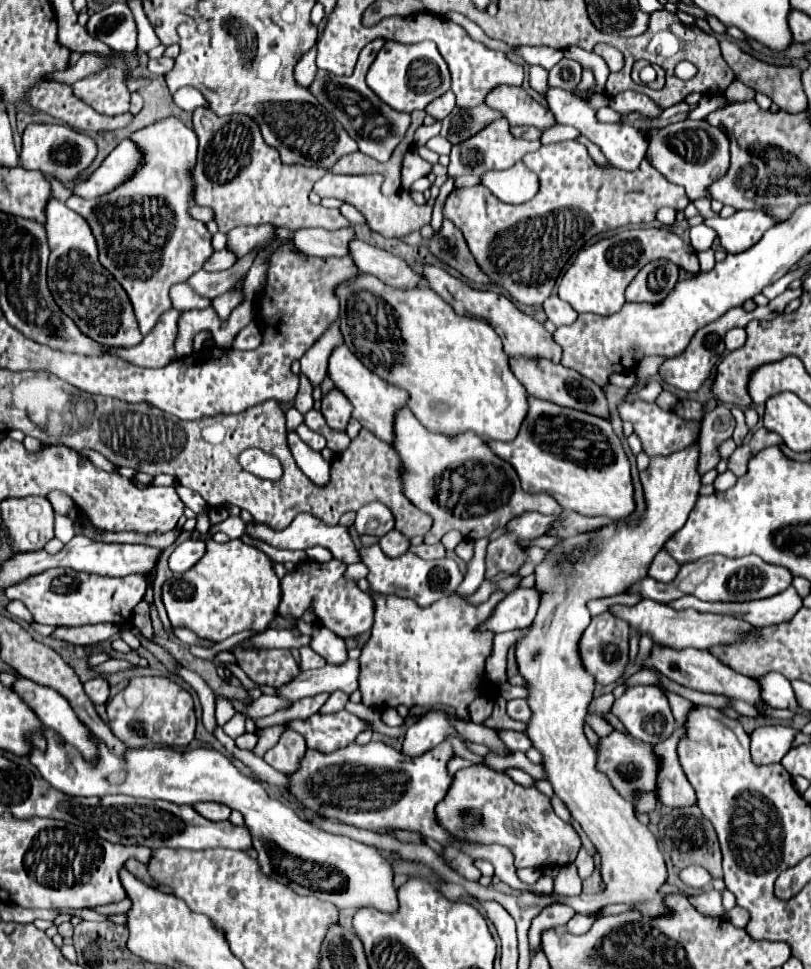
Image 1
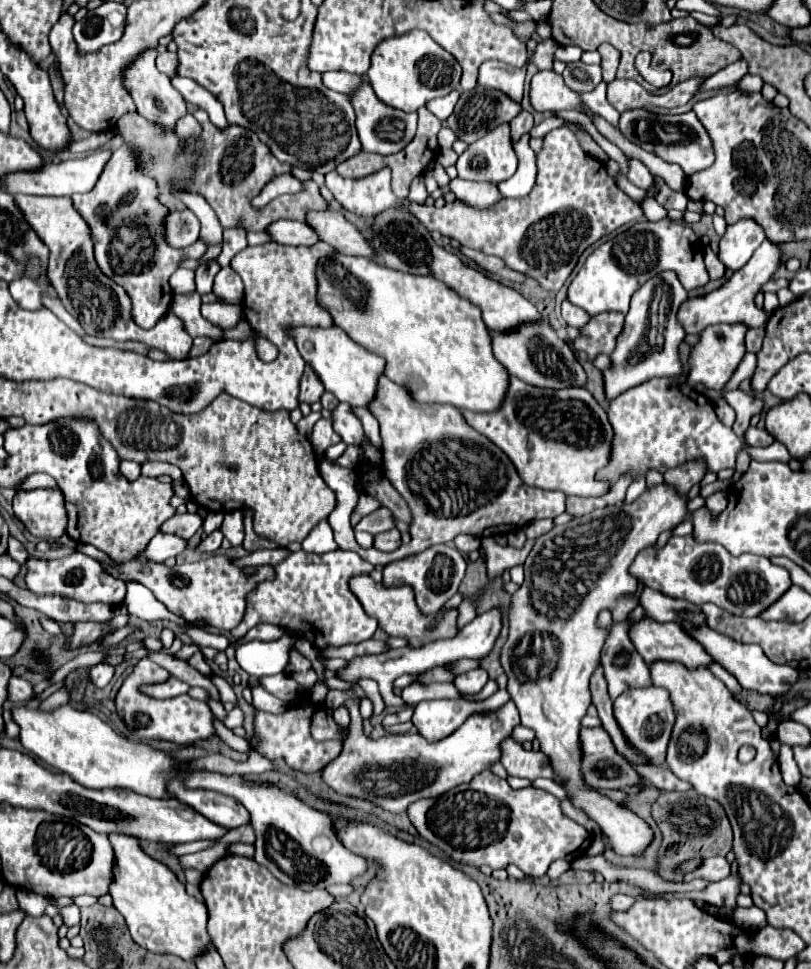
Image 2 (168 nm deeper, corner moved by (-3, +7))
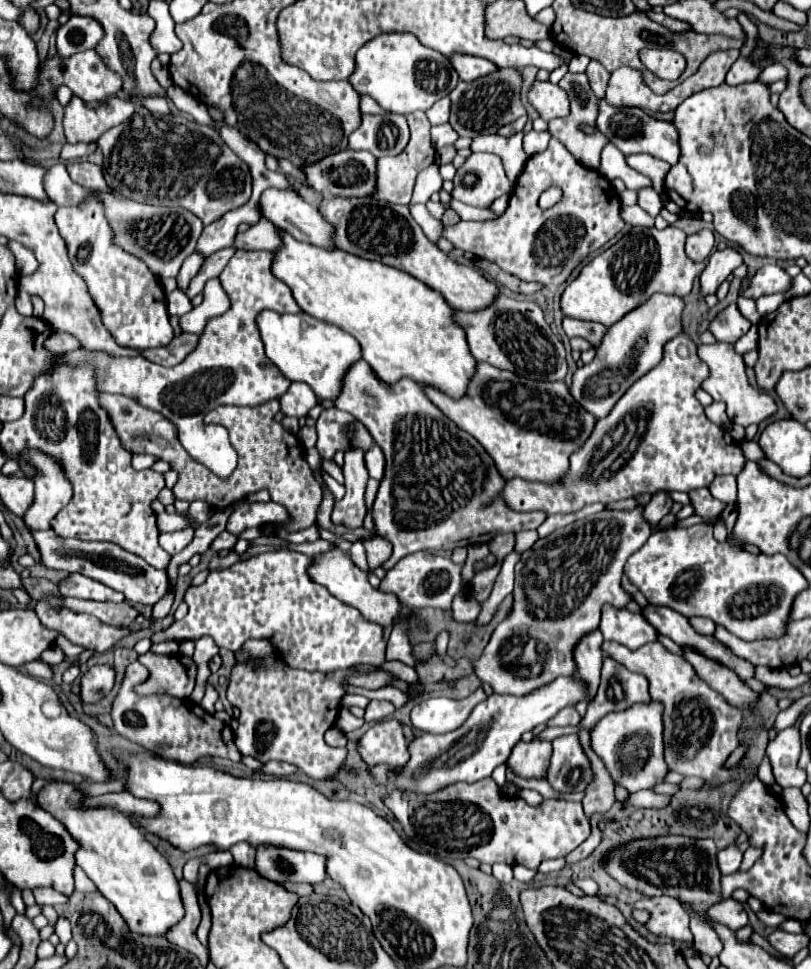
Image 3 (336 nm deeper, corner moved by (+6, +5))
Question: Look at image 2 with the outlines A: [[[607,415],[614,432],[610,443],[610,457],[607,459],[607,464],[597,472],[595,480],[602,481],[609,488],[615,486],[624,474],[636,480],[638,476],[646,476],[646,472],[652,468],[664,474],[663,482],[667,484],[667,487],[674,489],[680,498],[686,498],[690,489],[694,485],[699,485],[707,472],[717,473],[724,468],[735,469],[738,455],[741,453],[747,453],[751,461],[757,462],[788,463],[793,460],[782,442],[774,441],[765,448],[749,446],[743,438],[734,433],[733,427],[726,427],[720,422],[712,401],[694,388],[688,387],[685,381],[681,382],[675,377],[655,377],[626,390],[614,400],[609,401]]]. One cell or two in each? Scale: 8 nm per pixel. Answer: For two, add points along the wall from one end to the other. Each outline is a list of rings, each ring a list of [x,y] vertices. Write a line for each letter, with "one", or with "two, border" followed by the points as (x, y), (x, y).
A: two, border (707, 471), (703, 468), (700, 461), (689, 461), (663, 473)

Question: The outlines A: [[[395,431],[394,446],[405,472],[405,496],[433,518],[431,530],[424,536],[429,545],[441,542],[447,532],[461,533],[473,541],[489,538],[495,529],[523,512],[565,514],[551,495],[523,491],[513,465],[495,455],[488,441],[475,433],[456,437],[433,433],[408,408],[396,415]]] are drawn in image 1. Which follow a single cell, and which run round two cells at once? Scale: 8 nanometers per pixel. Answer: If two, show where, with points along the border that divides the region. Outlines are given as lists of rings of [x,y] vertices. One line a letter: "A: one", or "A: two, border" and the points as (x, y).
A: one

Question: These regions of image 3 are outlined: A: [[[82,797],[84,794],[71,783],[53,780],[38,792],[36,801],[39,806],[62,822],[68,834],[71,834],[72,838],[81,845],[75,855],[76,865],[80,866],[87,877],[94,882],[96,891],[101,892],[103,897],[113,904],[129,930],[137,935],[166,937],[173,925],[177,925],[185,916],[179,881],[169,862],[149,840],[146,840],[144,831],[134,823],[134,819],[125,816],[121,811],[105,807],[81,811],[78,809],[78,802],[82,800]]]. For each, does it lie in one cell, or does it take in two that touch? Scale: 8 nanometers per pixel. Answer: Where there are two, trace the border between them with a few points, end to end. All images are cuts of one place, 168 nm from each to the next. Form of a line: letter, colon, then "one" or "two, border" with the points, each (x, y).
A: one

